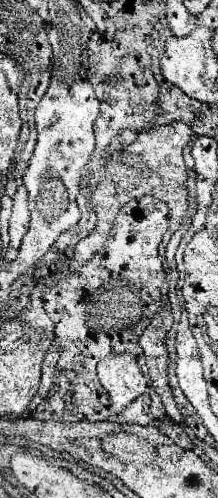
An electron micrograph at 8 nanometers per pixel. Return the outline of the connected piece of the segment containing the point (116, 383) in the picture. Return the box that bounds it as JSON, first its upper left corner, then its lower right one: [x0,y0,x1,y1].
[97,353,147,413]

